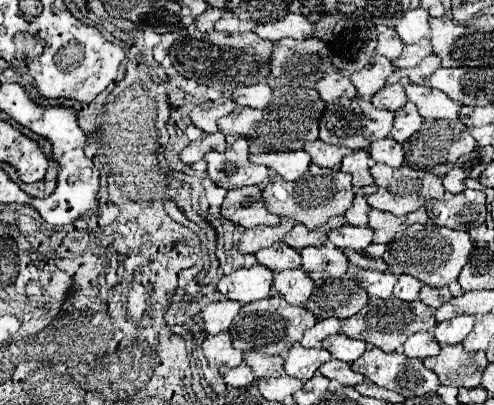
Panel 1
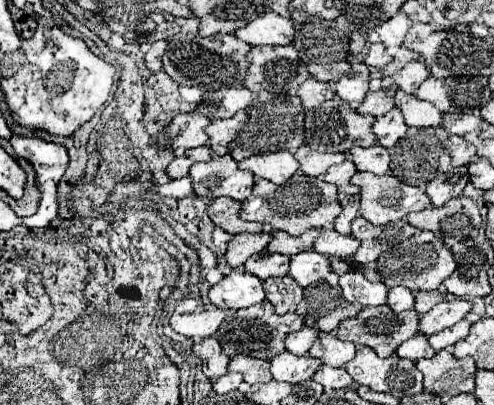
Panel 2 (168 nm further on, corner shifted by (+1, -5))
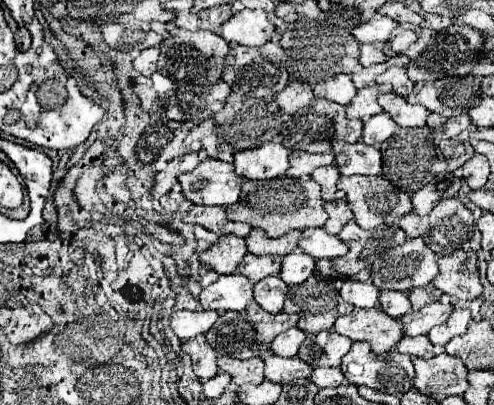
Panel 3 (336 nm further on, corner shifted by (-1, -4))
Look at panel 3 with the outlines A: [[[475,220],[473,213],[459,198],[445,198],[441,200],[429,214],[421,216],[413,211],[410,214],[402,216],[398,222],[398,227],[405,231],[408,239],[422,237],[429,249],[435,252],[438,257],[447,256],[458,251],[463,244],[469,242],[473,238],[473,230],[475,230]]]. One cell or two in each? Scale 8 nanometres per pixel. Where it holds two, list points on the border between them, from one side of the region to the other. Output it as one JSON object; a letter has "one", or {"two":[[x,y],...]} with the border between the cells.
{"A":"one"}

